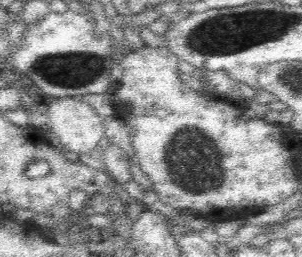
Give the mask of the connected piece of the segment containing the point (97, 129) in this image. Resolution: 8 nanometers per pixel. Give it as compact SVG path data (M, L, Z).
M73 96L55 98L44 109L48 126L68 151L88 153L105 133L103 119L90 105Z

